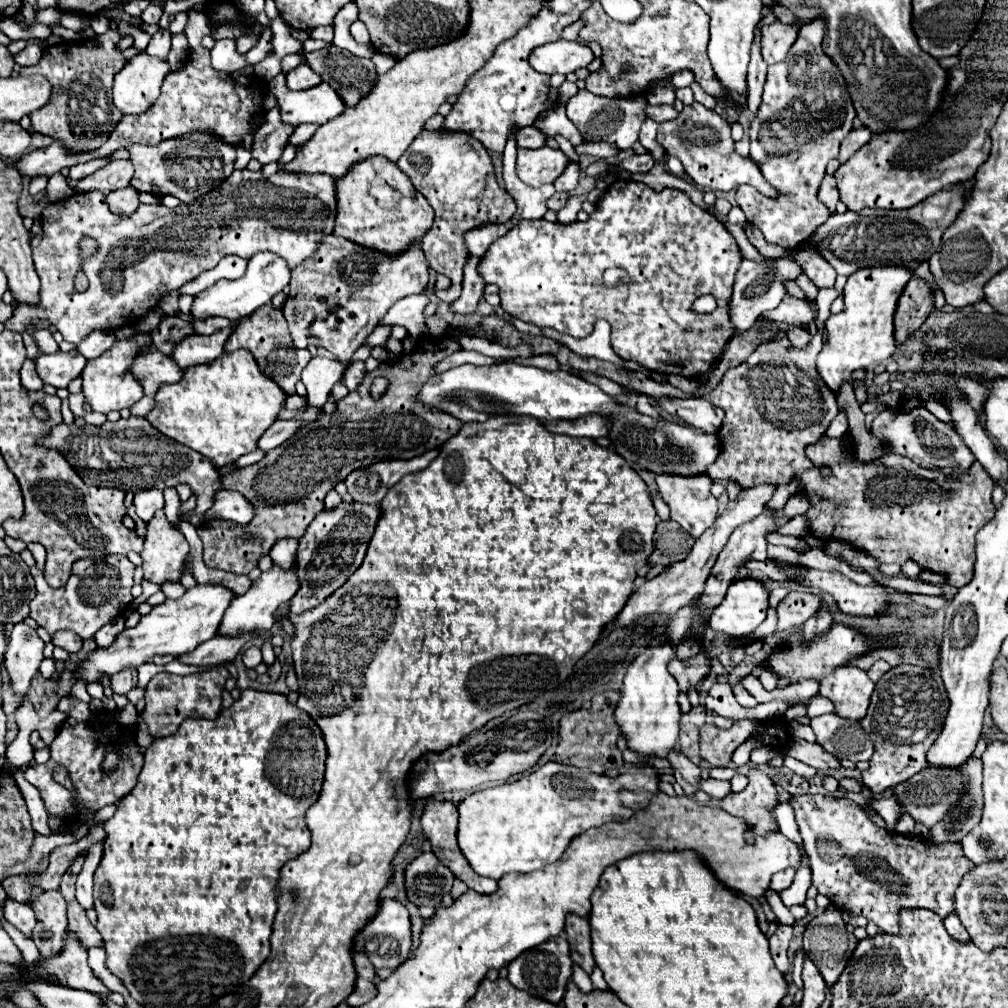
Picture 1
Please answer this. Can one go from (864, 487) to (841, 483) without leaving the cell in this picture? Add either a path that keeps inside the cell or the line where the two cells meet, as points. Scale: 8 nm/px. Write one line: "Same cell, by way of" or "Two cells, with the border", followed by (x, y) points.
Same cell, by way of (851, 488)

